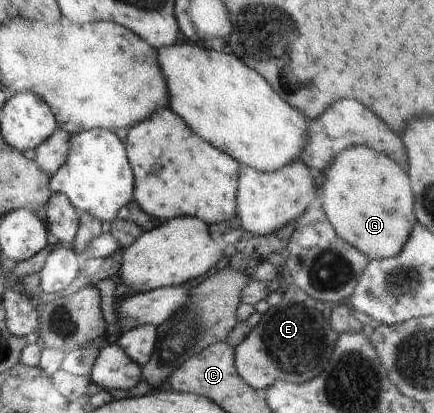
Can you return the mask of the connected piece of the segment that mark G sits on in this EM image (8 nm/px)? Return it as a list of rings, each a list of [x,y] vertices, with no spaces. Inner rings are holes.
[[[365,145],[348,146],[325,170],[323,205],[335,232],[369,260],[397,256],[410,240],[417,220],[413,216],[413,194],[409,175],[390,156]]]

